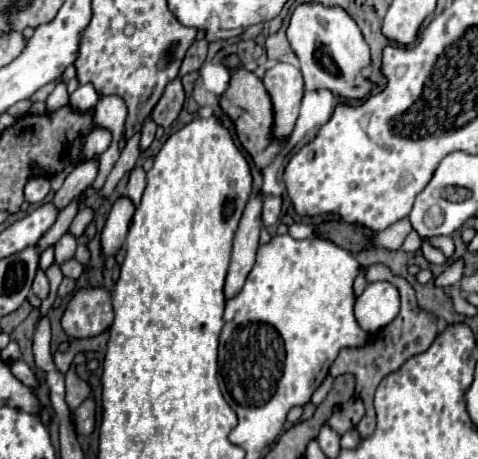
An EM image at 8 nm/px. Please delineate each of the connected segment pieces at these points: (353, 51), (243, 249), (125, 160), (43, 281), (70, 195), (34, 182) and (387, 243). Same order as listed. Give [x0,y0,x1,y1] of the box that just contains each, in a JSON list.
[[287,2,375,100],[223,194,263,300],[101,132,141,196],[33,268,49,300],[53,160,99,208],[25,176,49,202],[375,218,413,250]]

